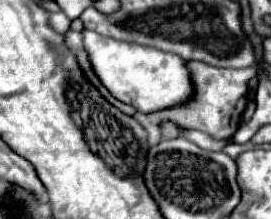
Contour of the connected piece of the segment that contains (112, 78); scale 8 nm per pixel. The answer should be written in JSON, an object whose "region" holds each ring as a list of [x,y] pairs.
{"region":[[[83,30],[81,34],[93,72],[101,84],[123,104],[129,104],[139,112],[155,112],[159,108],[169,108],[169,104],[179,104],[191,96],[191,80],[183,58],[169,52],[159,52],[157,48],[107,40],[91,30]]]}

